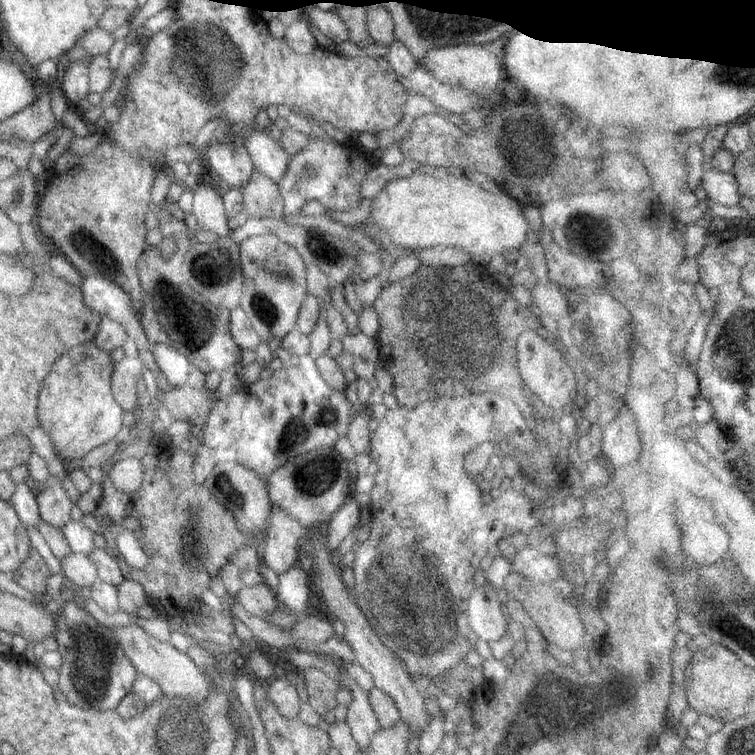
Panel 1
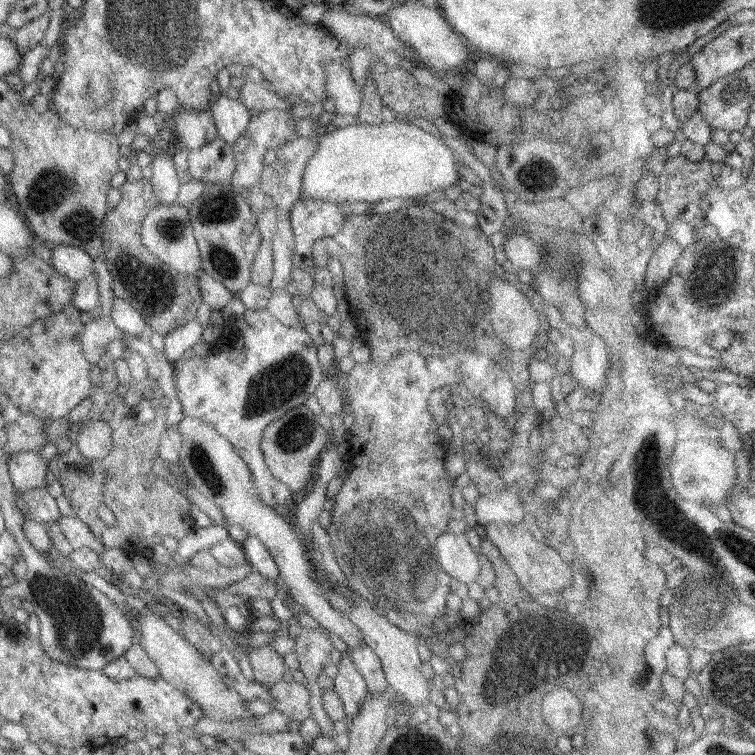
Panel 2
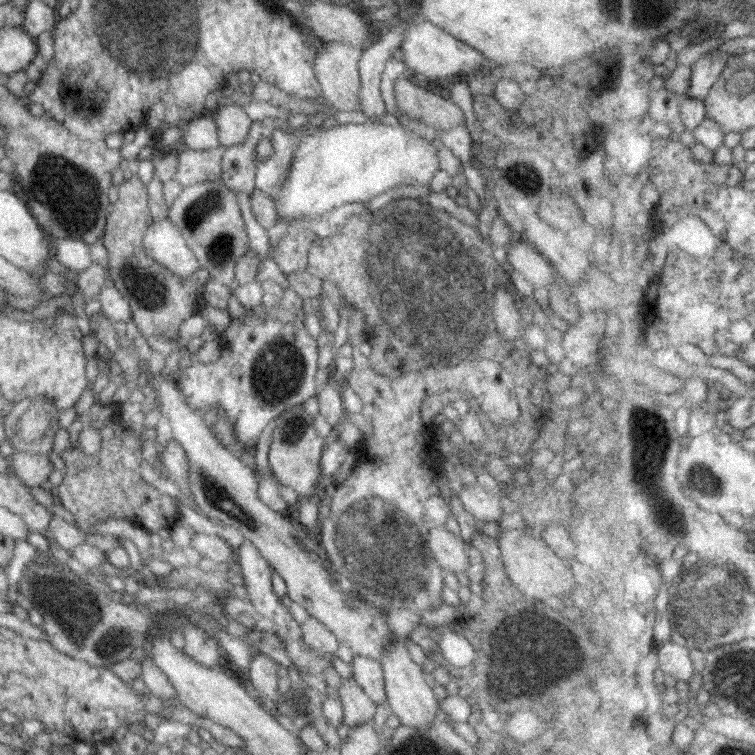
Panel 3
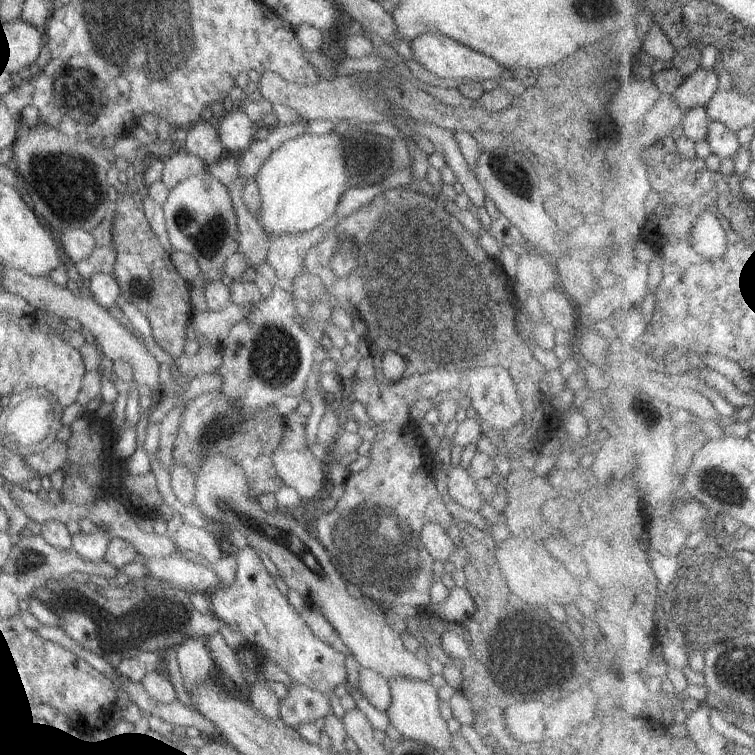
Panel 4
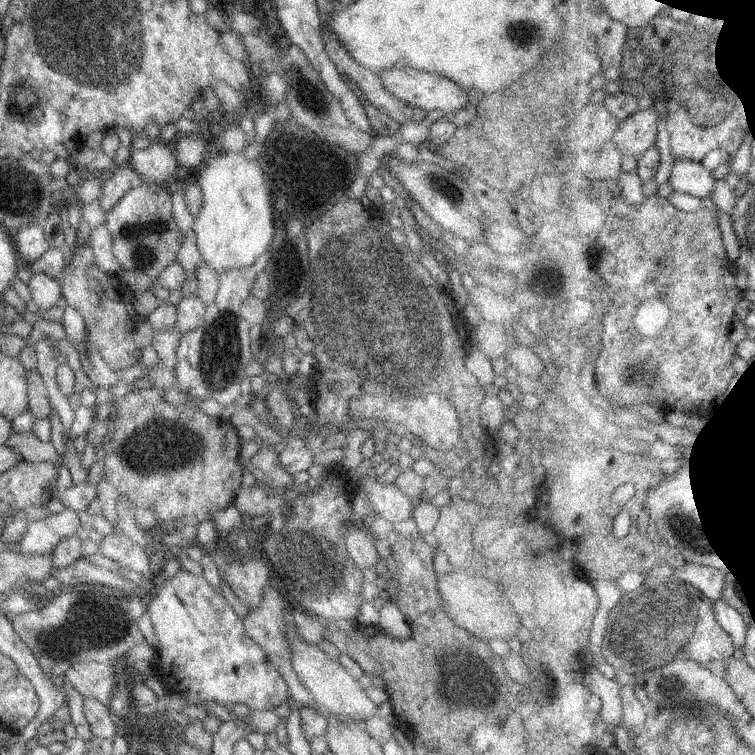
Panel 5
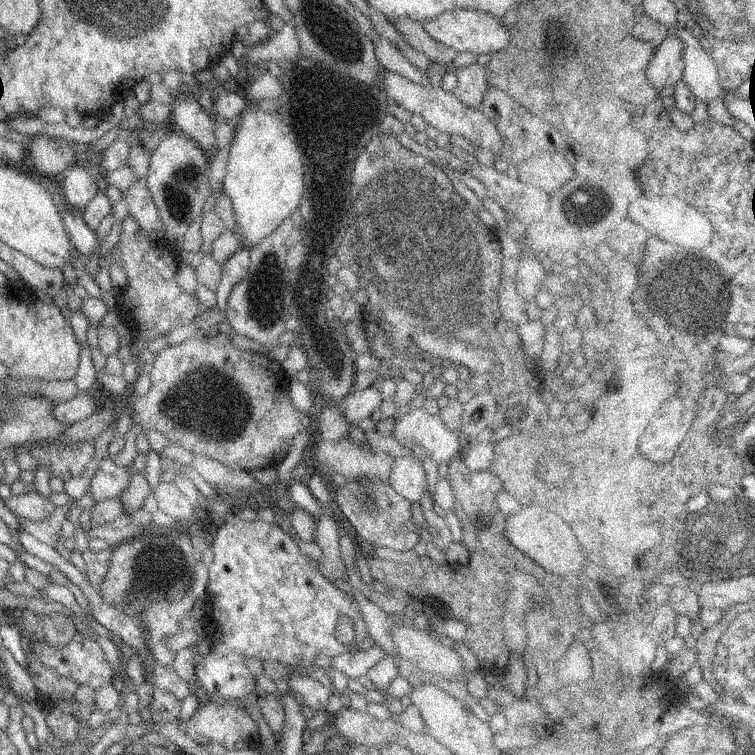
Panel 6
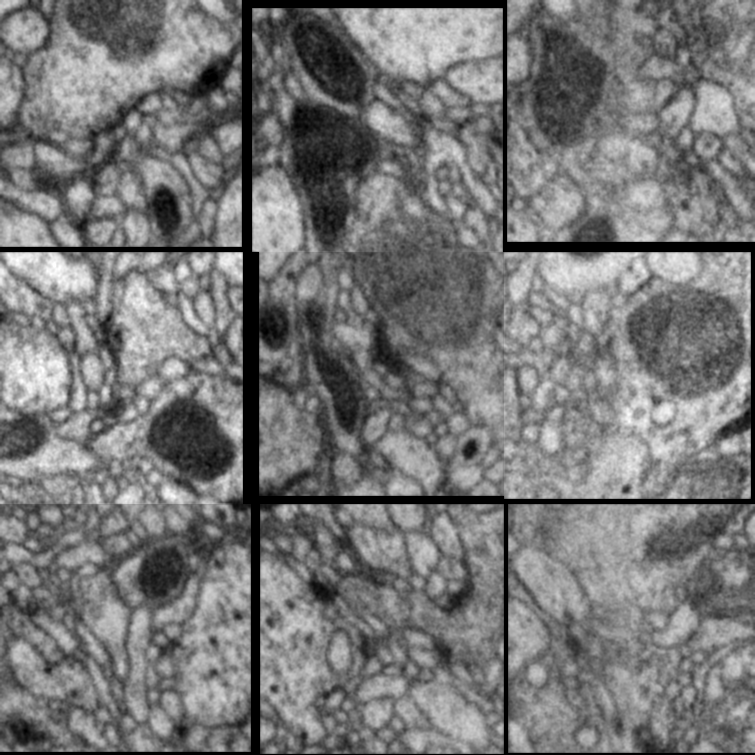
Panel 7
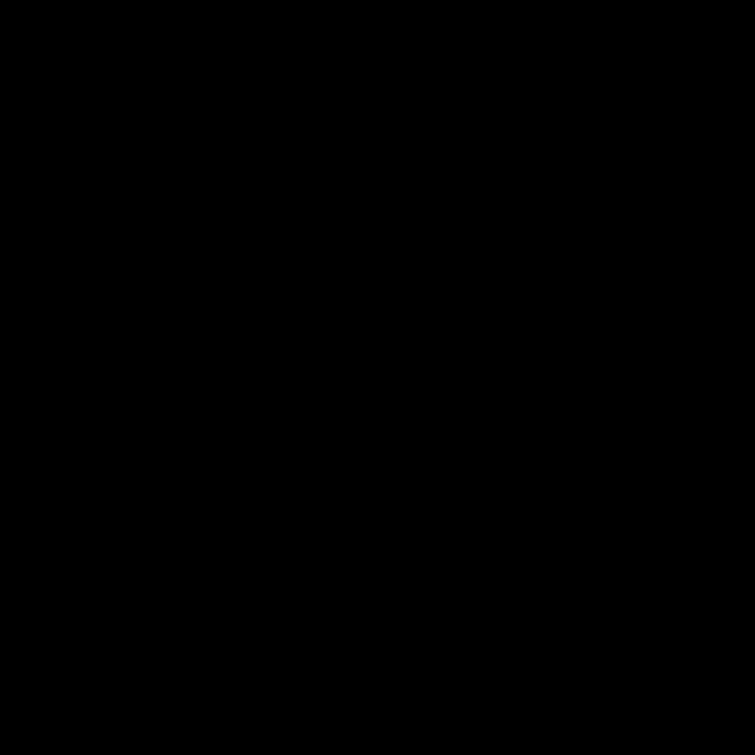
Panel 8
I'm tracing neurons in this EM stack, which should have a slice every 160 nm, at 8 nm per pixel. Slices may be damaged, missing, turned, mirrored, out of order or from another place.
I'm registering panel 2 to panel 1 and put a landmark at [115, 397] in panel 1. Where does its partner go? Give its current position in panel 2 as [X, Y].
[85, 364]

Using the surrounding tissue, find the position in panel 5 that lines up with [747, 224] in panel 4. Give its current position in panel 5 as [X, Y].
[696, 256]

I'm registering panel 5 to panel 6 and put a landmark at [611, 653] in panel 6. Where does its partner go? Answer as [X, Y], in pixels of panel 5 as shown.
[539, 725]

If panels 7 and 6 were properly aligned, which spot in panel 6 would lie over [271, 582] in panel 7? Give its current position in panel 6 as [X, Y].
[266, 550]

